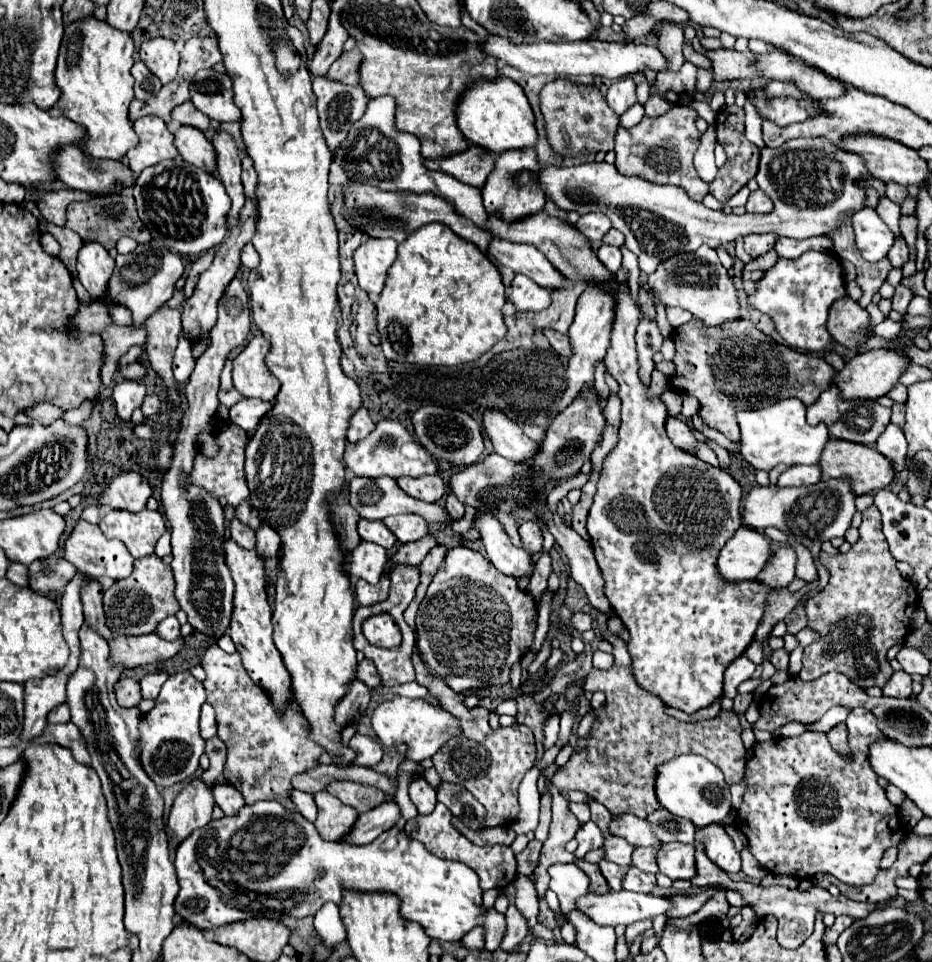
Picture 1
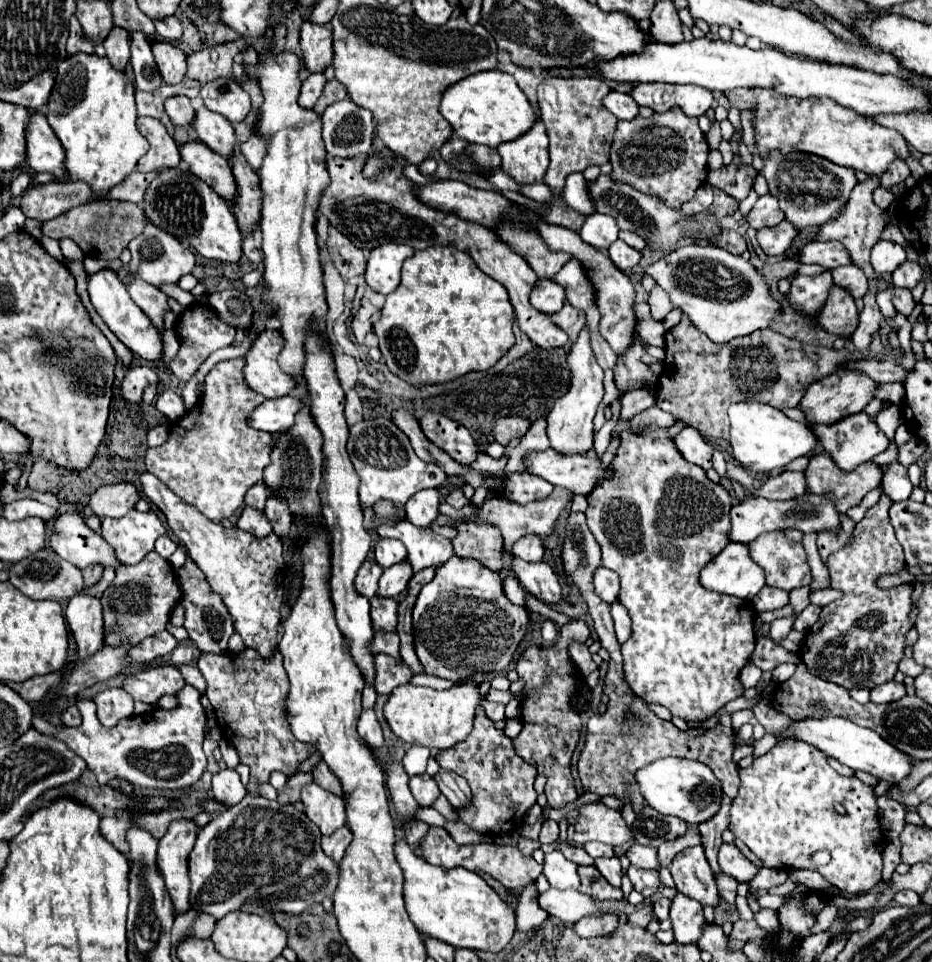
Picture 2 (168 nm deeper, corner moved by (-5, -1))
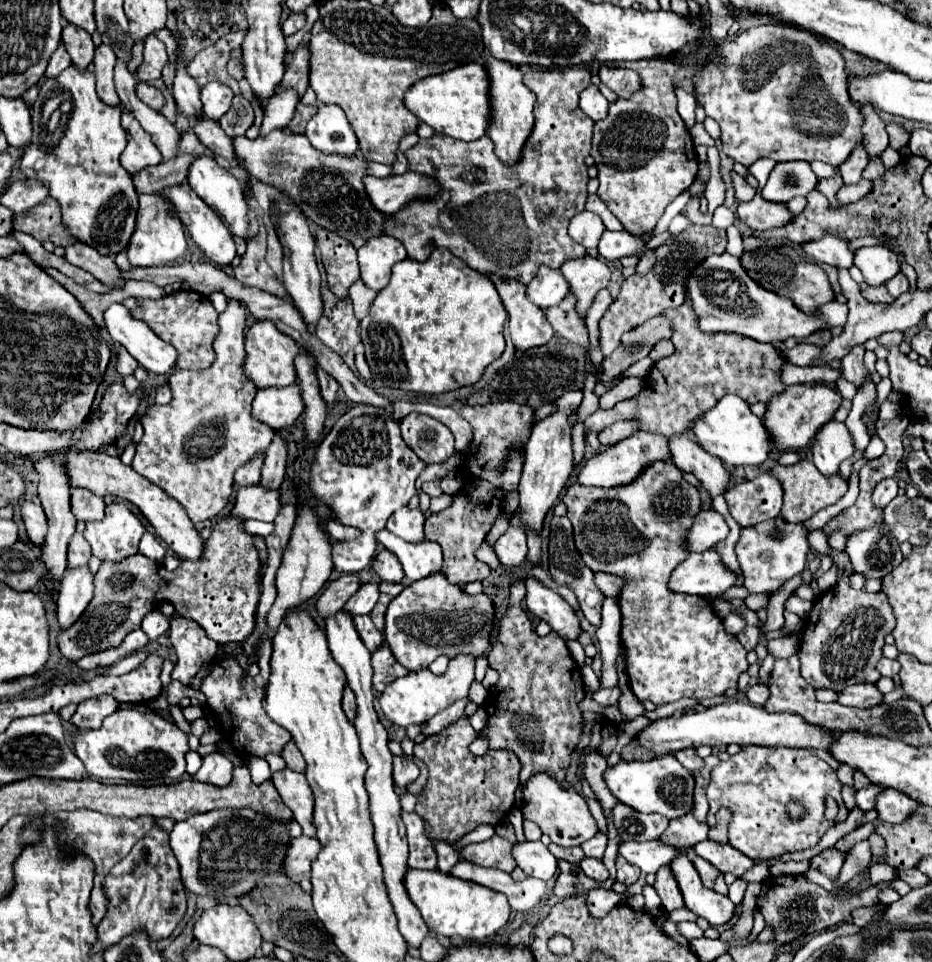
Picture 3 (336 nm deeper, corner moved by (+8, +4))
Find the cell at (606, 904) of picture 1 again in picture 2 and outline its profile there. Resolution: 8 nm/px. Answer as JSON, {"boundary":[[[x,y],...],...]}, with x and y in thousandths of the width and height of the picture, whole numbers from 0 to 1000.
{"boundary":[[[593,924],[578,928],[578,943],[589,949],[589,953],[598,953],[604,959],[619,959],[628,951],[645,949],[643,937],[623,930],[617,924]]]}

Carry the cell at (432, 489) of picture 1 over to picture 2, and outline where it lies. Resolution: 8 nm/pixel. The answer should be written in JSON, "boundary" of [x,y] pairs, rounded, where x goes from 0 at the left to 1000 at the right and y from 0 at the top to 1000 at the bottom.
{"boundary":[[[456,508],[456,510],[450,510],[447,515],[443,515],[443,519],[439,519],[439,523],[435,527],[437,542],[452,550],[460,548],[469,537],[471,519],[473,519],[471,508]]]}

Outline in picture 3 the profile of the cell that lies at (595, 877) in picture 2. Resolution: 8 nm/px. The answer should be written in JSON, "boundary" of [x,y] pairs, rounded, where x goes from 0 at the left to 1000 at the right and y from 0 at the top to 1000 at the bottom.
{"boundary":[[[601,894],[599,900],[601,900],[601,909],[599,909],[599,915],[597,915],[597,921],[594,921],[594,931],[599,931],[599,933],[629,929],[629,927],[633,927],[637,923],[655,925],[655,921],[657,921],[657,915],[639,917],[639,915],[627,911],[624,904],[620,900],[612,898],[612,896]]]}

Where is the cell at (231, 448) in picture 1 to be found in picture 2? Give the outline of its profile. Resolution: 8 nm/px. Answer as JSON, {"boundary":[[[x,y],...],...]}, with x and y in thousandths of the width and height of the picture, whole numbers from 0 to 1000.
{"boundary":[[[250,373],[250,375],[235,375],[220,392],[220,406],[214,413],[207,427],[198,429],[190,440],[188,448],[181,448],[179,460],[173,465],[160,465],[156,469],[156,485],[160,492],[168,494],[186,512],[194,515],[201,523],[211,527],[220,537],[226,542],[237,542],[241,537],[248,537],[263,519],[265,508],[282,498],[284,485],[291,481],[291,467],[293,467],[293,452],[271,446],[265,436],[271,425],[276,425],[280,419],[284,419],[284,413],[276,406],[267,404],[261,392],[263,373]]]}

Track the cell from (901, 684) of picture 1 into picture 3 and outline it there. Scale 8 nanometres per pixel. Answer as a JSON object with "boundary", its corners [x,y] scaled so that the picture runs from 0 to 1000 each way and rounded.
{"boundary":[[[918,711],[918,713],[910,713],[910,717],[903,717],[899,723],[899,730],[906,734],[916,734],[916,736],[933,736],[944,732],[948,726],[948,721],[942,717],[940,711]]]}

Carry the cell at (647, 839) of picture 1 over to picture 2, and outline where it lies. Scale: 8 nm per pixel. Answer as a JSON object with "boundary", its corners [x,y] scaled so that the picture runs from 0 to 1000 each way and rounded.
{"boundary":[[[630,835],[621,839],[621,847],[615,856],[615,862],[617,878],[645,874],[662,880],[679,872],[677,862],[671,858],[666,845],[649,839],[647,835]]]}

